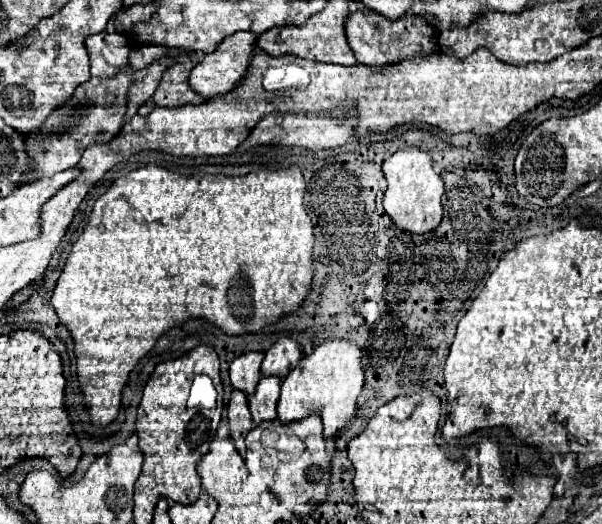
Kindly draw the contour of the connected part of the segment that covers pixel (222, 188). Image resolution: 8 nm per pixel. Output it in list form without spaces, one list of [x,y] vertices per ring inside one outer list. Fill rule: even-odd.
[[[147,165],[137,171],[131,171],[127,177],[117,179],[105,195],[101,195],[93,207],[93,215],[89,225],[85,227],[83,235],[73,245],[73,251],[67,257],[67,265],[55,285],[51,305],[59,317],[59,323],[65,325],[73,337],[73,351],[77,359],[77,379],[83,393],[83,405],[89,409],[91,423],[95,427],[105,427],[117,419],[119,407],[121,407],[121,391],[127,385],[127,379],[135,365],[145,357],[157,343],[161,335],[165,335],[169,329],[183,325],[185,321],[199,317],[215,327],[219,327],[225,335],[237,337],[237,335],[257,335],[267,325],[277,323],[279,319],[297,313],[299,305],[305,301],[311,281],[315,275],[313,267],[313,225],[311,219],[303,207],[303,195],[305,195],[305,181],[297,167],[289,169],[257,169],[255,173],[249,173],[245,177],[225,177],[225,175],[203,175],[201,181],[183,177],[179,173],[167,171],[157,165]]]

